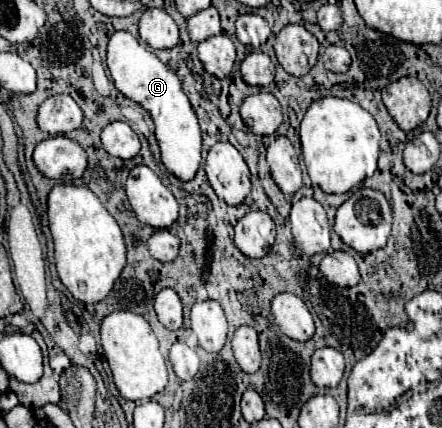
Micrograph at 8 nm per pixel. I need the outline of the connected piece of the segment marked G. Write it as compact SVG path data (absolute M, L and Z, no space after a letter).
M115 31L111 35L105 63L117 91L149 111L155 123L161 161L167 171L173 173L179 181L191 181L201 163L201 129L197 115L193 113L193 107L181 89L181 79L127 31Z

